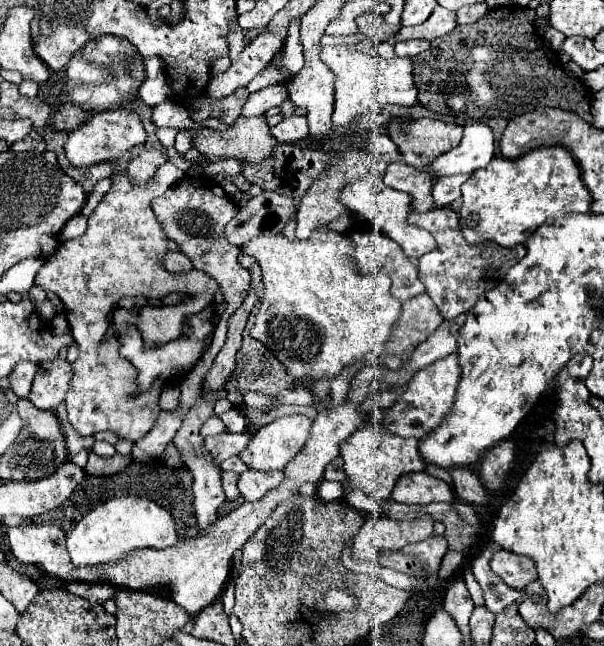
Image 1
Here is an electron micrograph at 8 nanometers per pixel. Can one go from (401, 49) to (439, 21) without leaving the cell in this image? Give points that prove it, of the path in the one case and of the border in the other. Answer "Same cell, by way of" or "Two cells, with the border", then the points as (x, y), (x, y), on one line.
Two cells, with the border (393, 43), (413, 39), (426, 39), (431, 41)

